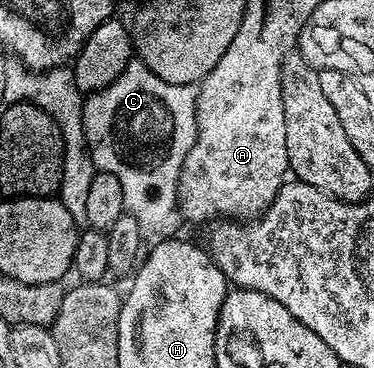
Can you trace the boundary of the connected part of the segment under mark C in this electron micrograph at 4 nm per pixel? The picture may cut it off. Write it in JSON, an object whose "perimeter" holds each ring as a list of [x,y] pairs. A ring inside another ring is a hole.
{"perimeter":[[[137,60],[127,62],[126,67],[104,89],[93,91],[85,99],[83,130],[94,167],[97,171],[103,170],[120,180],[120,188],[124,188],[126,213],[136,216],[142,238],[162,238],[162,234],[167,234],[169,238],[175,237],[172,231],[154,226],[154,190],[166,190],[166,186],[170,186],[170,190],[178,190],[178,185],[174,183],[174,178],[170,178],[170,174],[180,176],[184,160],[198,134],[195,112],[197,103],[197,85],[162,83],[160,76],[153,74],[143,62]]]}

